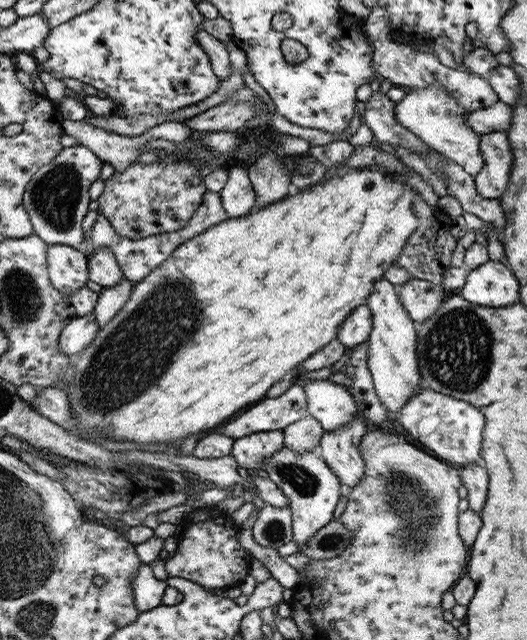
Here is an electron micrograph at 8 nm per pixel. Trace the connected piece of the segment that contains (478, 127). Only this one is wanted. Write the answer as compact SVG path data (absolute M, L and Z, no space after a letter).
M495 102L487 108L465 114L466 126L478 136L491 132L506 132L511 120L511 106L503 102Z

